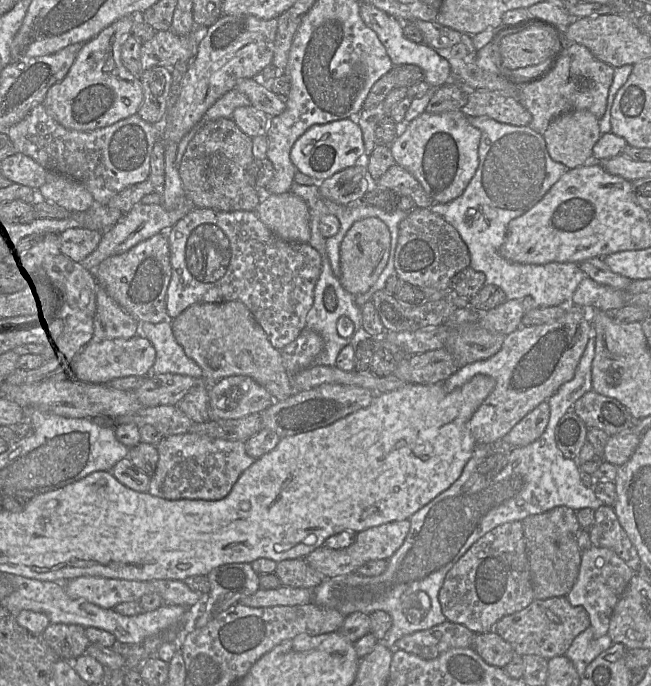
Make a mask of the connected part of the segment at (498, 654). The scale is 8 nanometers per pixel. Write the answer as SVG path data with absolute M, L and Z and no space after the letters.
M493 630L476 634L472 648L487 664L499 668L504 668L515 654L512 646Z

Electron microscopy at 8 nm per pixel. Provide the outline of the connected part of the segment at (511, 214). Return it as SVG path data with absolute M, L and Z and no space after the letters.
M488 116L468 117L468 120L471 125L481 131L478 168L459 197L445 204L434 203L430 208L431 211L442 216L458 231L469 249L470 267L475 271L483 272L486 284L500 287L508 300L531 296L536 301L538 308L572 305L575 290L587 277L577 263L520 264L503 258L499 253L499 249L506 239L509 222L537 204L569 168L550 157L543 135L528 125L516 126L501 123Z

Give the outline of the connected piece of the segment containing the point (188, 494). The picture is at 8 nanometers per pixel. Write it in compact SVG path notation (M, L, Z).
M190 431L164 436L156 447L159 460L150 477L148 493L167 500L220 500L230 493L240 475L256 460L246 453L243 441L211 438Z

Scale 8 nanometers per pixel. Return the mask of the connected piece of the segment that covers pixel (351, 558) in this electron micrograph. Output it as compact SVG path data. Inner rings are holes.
M410 519L388 522L357 533L356 541L349 547L332 549L320 546L305 557L306 562L326 579L355 573L358 567L370 560L388 560L403 544L411 527Z

